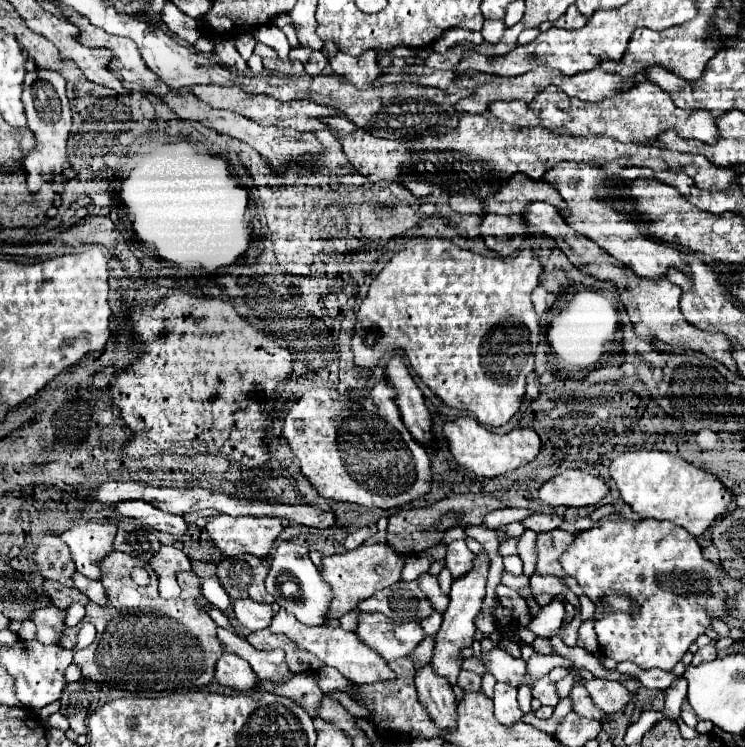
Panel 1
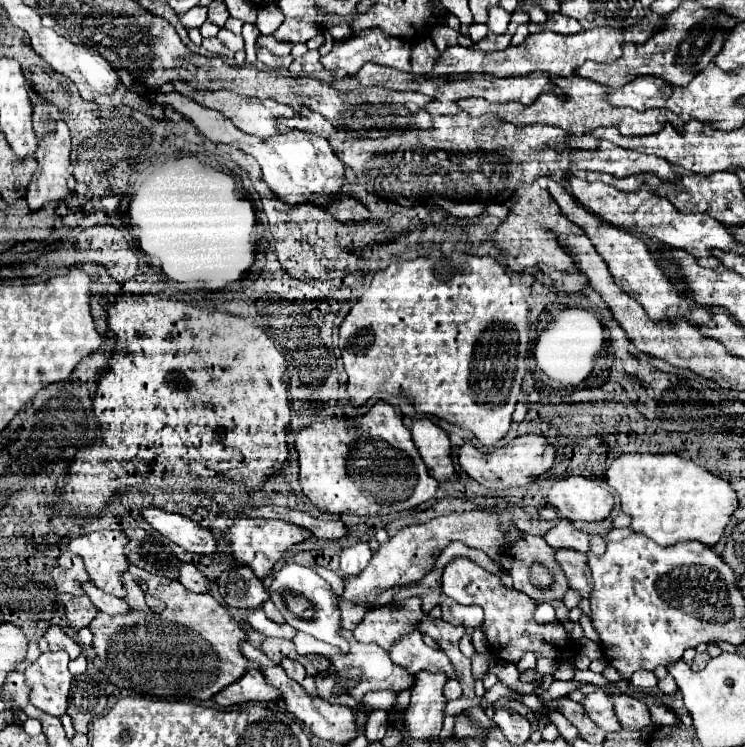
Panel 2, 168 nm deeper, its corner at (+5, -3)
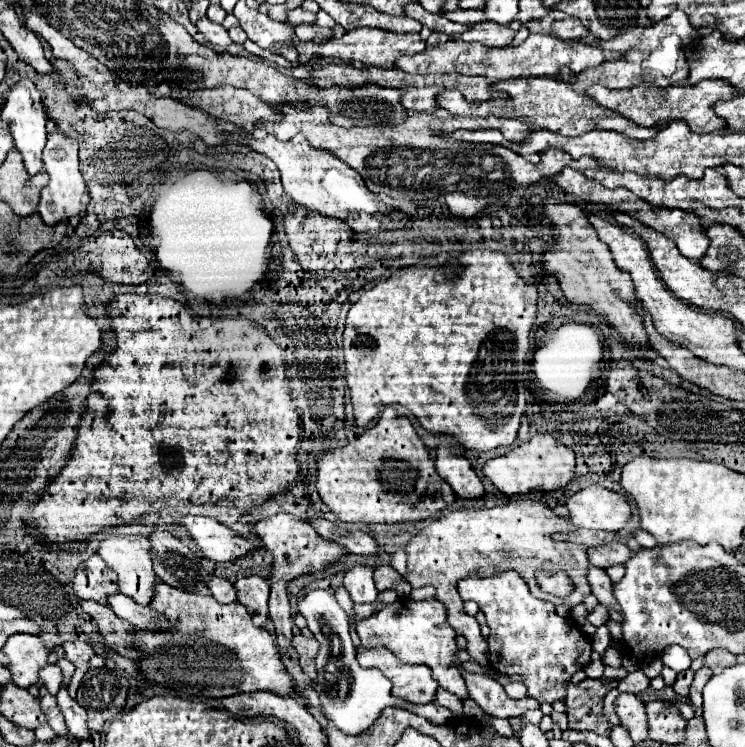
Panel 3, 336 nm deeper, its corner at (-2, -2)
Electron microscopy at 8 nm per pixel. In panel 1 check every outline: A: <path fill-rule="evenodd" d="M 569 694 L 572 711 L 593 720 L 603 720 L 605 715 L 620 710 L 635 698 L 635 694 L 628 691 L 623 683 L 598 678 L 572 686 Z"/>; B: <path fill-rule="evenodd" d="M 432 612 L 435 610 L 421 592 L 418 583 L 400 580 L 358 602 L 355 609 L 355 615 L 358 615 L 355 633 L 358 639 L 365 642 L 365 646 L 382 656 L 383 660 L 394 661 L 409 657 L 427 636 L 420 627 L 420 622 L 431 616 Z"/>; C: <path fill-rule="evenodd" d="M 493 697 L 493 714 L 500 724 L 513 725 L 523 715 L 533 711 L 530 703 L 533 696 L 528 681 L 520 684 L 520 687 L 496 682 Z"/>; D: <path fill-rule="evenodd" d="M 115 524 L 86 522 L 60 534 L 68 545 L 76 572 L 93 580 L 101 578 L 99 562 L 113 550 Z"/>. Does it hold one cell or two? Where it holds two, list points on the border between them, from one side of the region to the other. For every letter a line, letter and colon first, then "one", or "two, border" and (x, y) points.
A: two, border (583, 684), (591, 701), (605, 714)
B: two, border (356, 609), (360, 609), (363, 612), (380, 612), (397, 622), (414, 620), (419, 623)
C: two, border (517, 687), (516, 700), (523, 714)
D: one

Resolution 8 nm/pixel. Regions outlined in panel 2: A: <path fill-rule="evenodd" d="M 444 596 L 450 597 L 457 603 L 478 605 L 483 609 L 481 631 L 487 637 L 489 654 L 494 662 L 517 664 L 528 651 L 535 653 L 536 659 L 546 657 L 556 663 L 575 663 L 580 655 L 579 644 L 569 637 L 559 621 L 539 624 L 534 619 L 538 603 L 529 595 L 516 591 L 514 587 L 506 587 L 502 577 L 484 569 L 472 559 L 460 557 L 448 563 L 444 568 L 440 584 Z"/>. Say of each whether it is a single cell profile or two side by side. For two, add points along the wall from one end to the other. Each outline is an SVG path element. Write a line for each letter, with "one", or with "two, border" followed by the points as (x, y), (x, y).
A: one

